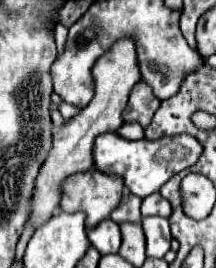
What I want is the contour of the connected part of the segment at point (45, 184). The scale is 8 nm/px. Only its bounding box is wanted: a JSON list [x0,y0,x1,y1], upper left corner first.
[27,36,141,228]

